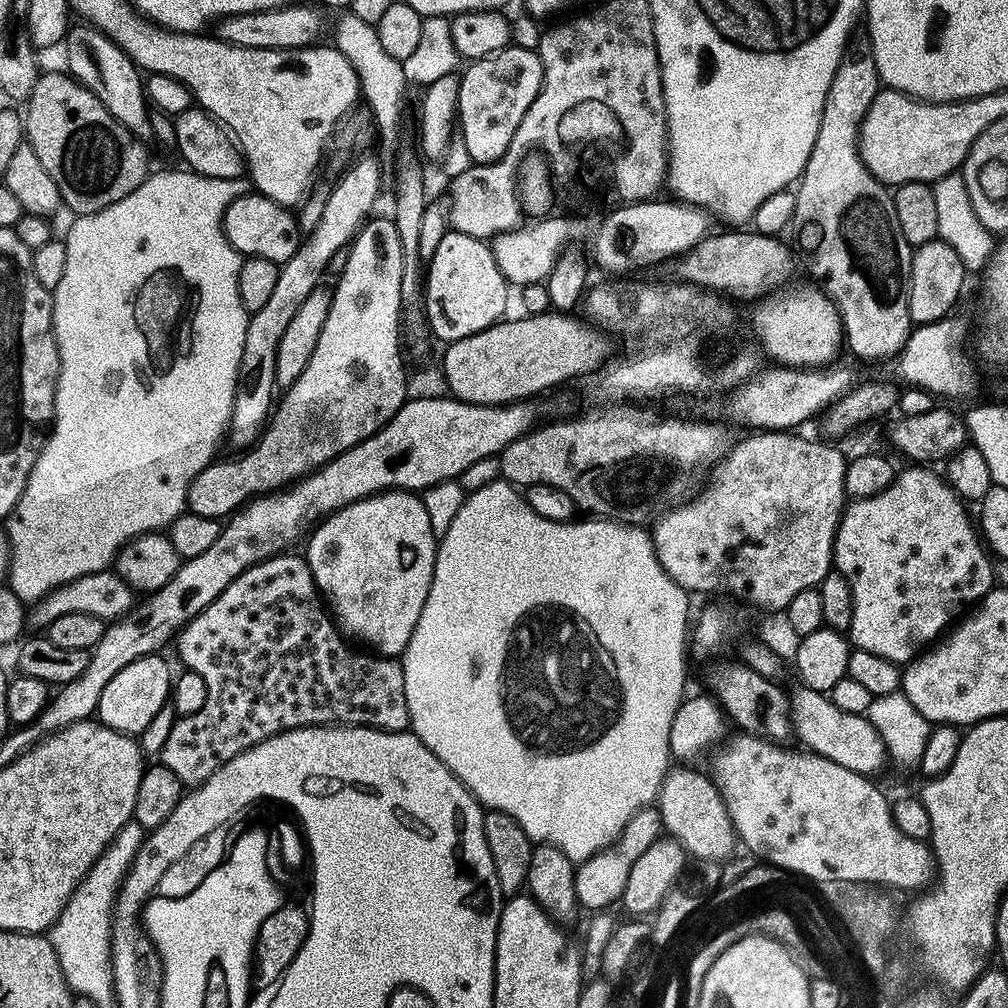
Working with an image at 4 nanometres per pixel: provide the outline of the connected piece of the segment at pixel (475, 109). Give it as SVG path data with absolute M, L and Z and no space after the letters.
M507 46L480 60L471 61L467 67L460 76L458 128L462 130L470 160L477 164L490 164L500 160L511 139L509 129L500 132L499 120L518 121L530 106L534 106L544 81L542 62L539 51Z

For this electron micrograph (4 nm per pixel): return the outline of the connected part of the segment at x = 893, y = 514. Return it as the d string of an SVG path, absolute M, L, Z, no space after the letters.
M901 467L897 471L895 478L892 479L892 484L886 486L886 490L882 490L873 496L863 496L860 500L852 500L845 507L844 514L840 518L840 525L836 527L836 537L834 538L834 546L832 547L832 562L835 571L841 572L847 578L850 590L852 591L852 597L854 598L854 622L850 629L851 643L857 649L869 651L870 654L877 655L878 658L884 658L897 666L904 666L915 660L961 615L959 612L967 604L972 606L983 600L984 595L992 591L994 587L994 564L992 568L991 562L988 561L988 558L990 559L989 553L986 551L973 521L971 524L968 521L967 514L964 513L964 508L966 508L965 501L957 496L956 491L948 485L948 481L943 475L937 474L935 476L932 473L933 469L931 467L904 467L908 468Z

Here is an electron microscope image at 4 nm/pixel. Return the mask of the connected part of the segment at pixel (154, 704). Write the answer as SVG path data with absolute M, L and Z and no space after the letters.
M151 654L130 662L107 682L98 711L99 723L119 732L137 734L146 731L155 722L164 704L166 708L169 703L170 689L174 683L174 672L168 669L167 662L158 655Z

